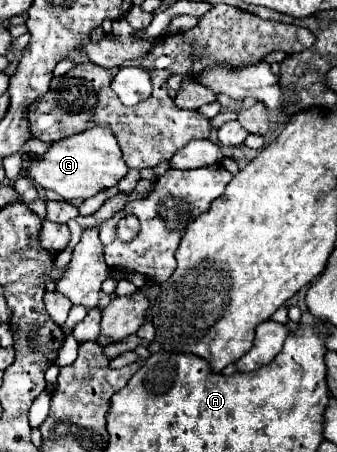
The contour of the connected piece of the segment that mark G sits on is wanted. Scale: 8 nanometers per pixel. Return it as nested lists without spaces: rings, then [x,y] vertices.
[[[95,126],[91,130],[85,130],[81,134],[51,144],[51,148],[47,150],[47,154],[41,156],[41,160],[29,160],[27,178],[31,178],[35,184],[39,184],[45,190],[57,192],[65,200],[73,200],[73,198],[85,200],[99,194],[101,190],[117,186],[119,180],[127,176],[127,172],[129,166],[121,156],[121,148],[113,132],[109,132],[109,128]]]

